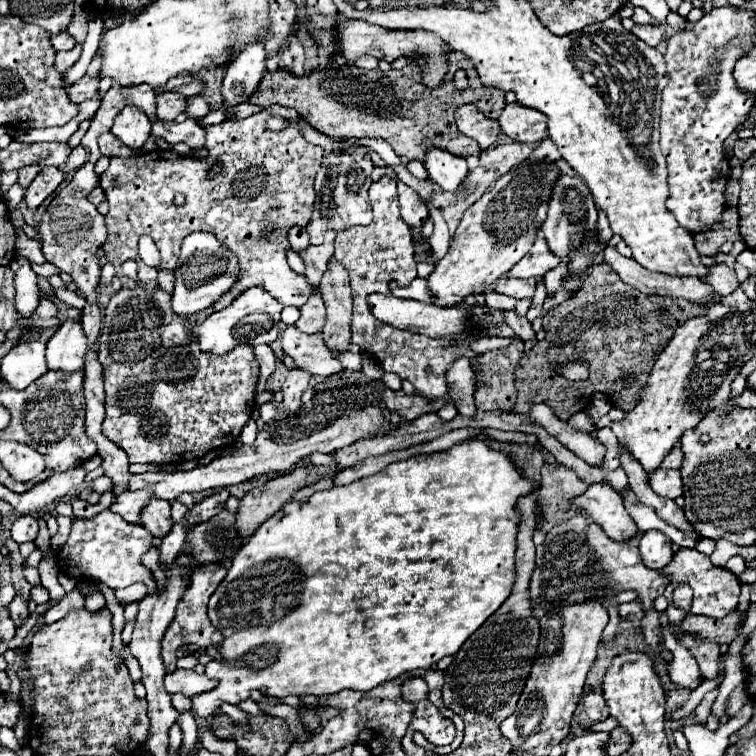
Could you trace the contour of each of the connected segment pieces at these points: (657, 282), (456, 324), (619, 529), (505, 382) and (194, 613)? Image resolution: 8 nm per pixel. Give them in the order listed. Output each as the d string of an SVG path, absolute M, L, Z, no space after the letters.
M607 247L607 249L605 249L605 263L609 263L609 265L619 273L619 277L621 277L625 283L633 285L633 287L639 289L641 293L663 295L663 297L685 299L685 301L697 303L697 305L701 305L701 307L705 309L705 315L707 315L709 319L713 319L713 321L719 319L719 317L725 317L725 315L731 311L731 307L727 307L727 305L723 305L723 303L719 301L719 297L715 295L713 287L709 287L709 283L703 283L699 277L673 277L673 275L667 275L667 273L649 271L649 269L645 269L643 265L639 265L635 259L619 255L619 253L615 251L615 247Z
M369 295L369 307L373 315L379 321L385 321L397 329L407 329L407 331L419 331L421 335L437 335L437 337L449 337L449 335L461 335L461 327L465 327L465 309L457 307L439 307L439 305L429 305L413 299L399 299L399 297L385 297L385 295Z
M605 481L589 485L587 491L573 497L571 503L587 513L613 541L625 541L637 533L637 525L625 511L621 495Z
M511 341L509 347L493 349L477 359L477 391L475 405L481 411L513 411L517 389L515 389L515 367L523 355L523 343Z
M208 563L197 566L191 575L191 584L185 591L181 599L181 605L175 613L175 619L163 639L163 661L165 661L165 669L167 671L175 671L175 661L177 661L177 649L181 645L217 645L221 643L221 633L217 631L217 627L213 627L213 623L207 617L207 601L209 595L213 595L213 591L217 589L217 583L221 583L221 579L225 577L227 567L219 565L219 563Z

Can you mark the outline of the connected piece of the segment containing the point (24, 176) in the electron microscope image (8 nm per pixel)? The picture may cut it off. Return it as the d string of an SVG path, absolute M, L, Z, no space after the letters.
M33 163L33 165L27 165L27 167L21 167L19 169L19 183L21 183L21 187L27 187L33 179L35 179L35 175L37 173L41 173L43 171L43 165L39 165L39 163Z

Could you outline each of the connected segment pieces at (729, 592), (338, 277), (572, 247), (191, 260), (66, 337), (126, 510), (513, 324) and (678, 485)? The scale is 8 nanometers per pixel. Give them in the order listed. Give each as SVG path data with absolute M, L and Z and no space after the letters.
M679 549L671 563L665 565L661 569L661 575L665 575L669 579L669 583L664 591L664 596L668 600L669 606L674 605L672 596L677 583L689 583L693 587L693 601L691 601L691 611L695 613L693 615L709 615L709 617L721 619L725 615L729 615L729 611L735 611L737 609L737 601L739 601L739 589L741 589L741 583L739 579L723 569L723 567L715 567L707 555L695 551L695 549Z
M331 257L321 279L321 295L327 307L327 321L323 325L323 341L333 357L349 351L351 345L351 287L349 275Z
M561 175L559 181L557 181L557 187L553 187L553 199L549 203L549 213L547 213L547 219L545 223L541 225L541 231L543 231L543 237L547 239L547 245L551 249L553 255L557 255L561 259L561 263L553 269L553 271L547 271L543 275L543 281L545 281L545 287L547 287L547 293L555 293L563 287L563 283L569 279L569 255L579 251L581 245L589 239L595 237L595 225L597 225L597 207L593 203L593 197L591 197L591 191L589 187L585 185L583 179L579 177L569 177L569 175Z
M195 231L187 235L181 243L181 255L175 269L175 291L171 297L171 307L175 315L191 315L211 307L219 295L229 291L237 279L237 257L217 243L215 235L205 231Z
M65 319L57 333L47 341L47 369L73 373L81 369L85 359L87 339L77 319Z
M123 491L123 493L115 495L109 511L119 513L129 523L141 523L139 513L149 497L153 497L151 491Z
M505 311L505 321L521 341L533 341L535 339L535 331L531 329L531 323L525 317L517 317L515 311Z
M659 467L651 477L649 477L649 485L651 489L667 499L677 499L683 493L683 483L681 483L681 473L679 471L671 471L671 469L663 469Z

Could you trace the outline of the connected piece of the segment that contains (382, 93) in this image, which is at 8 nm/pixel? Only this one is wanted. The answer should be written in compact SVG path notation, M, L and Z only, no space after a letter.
M455 55L455 57L449 57L449 59L453 59L451 71L439 87L427 87L421 81L417 81L417 79L421 79L421 71L423 71L423 67L417 65L417 63L421 63L421 59L417 59L415 63L405 65L403 69L391 69L387 73L383 73L381 69L369 71L369 69L361 69L361 67L355 67L355 65L339 65L339 63L331 63L327 69L313 69L311 73L301 75L301 77L297 77L289 71L283 71L283 69L265 71L257 91L249 97L249 103L259 105L259 107L267 107L267 105L273 105L273 103L279 103L283 107L293 107L301 113L301 117L311 127L315 127L317 131L321 131L321 133L325 133L333 139L347 139L347 137L383 139L393 147L393 151L399 157L407 157L407 159L423 161L431 147L439 147L439 149L445 149L445 151L449 151L453 155L461 155L461 157L479 155L481 153L479 143L475 139L463 135L461 131L457 131L457 125L455 125L455 119L453 119L455 109L459 105L473 103L485 115L495 115L497 117L507 103L505 103L503 91L497 89L497 87L483 87L481 85L481 87L469 87L465 91L455 91L453 85L451 85L451 77L453 77L455 69L463 67L463 63L461 63L463 55Z

